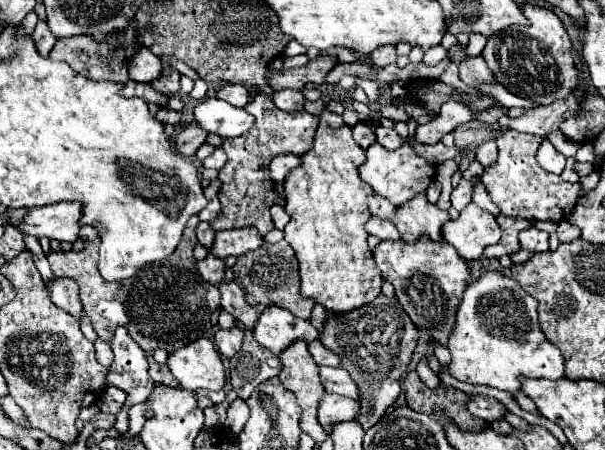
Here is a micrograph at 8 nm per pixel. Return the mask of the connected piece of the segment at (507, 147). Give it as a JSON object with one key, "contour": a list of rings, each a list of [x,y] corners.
{"contour":[[[505,131],[495,139],[499,157],[493,165],[483,167],[483,175],[479,177],[479,181],[485,185],[491,201],[501,209],[501,215],[559,223],[573,211],[577,199],[583,197],[581,183],[565,183],[559,175],[547,173],[537,165],[535,153],[541,141],[543,139],[539,135],[527,135],[519,131]]]}

